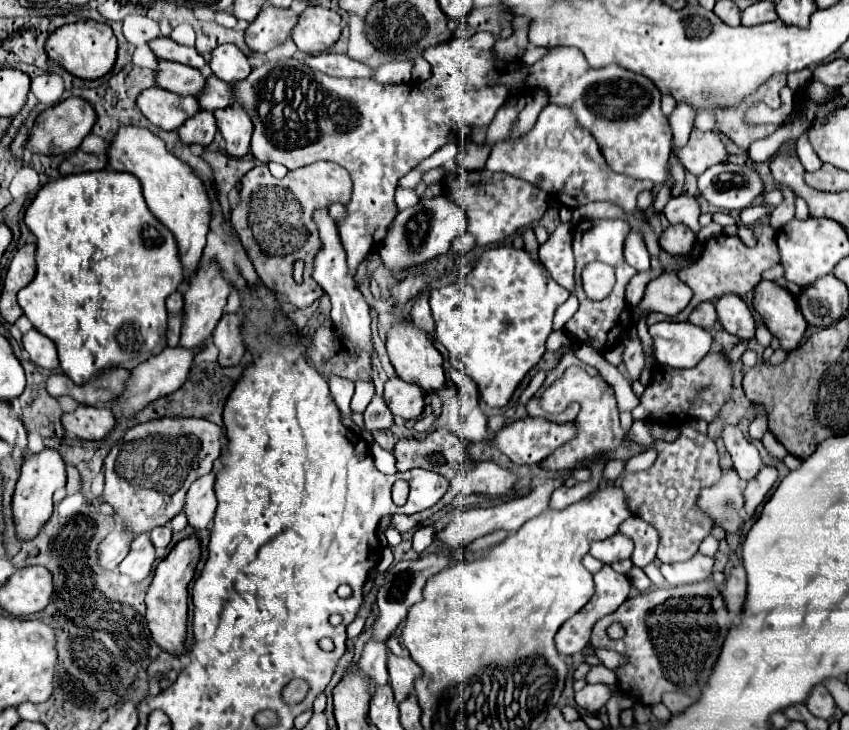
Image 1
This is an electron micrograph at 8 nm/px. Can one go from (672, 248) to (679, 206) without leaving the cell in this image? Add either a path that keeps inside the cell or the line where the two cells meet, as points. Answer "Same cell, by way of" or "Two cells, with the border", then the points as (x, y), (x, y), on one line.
Two cells, with the border (671, 225), (686, 225), (686, 228), (691, 229), (697, 234)

